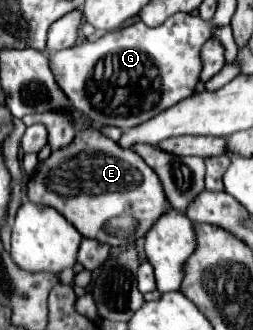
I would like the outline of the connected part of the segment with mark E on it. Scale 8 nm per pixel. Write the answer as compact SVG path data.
M77 132L75 140L67 144L67 148L59 148L59 152L51 152L51 156L37 164L35 172L27 180L27 198L39 206L51 206L59 214L63 214L85 238L95 238L101 244L109 246L129 246L137 238L145 236L145 232L155 224L155 220L169 210L163 186L155 172L147 168L147 164L137 156L131 148L121 148L111 138L101 132Z

